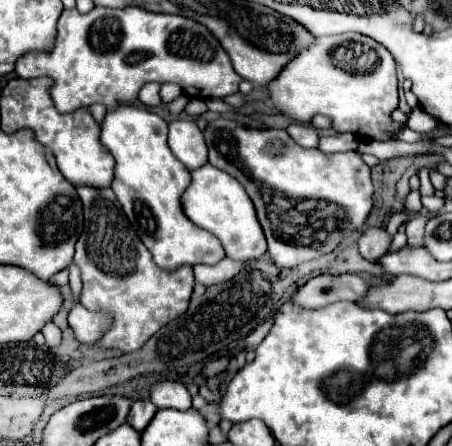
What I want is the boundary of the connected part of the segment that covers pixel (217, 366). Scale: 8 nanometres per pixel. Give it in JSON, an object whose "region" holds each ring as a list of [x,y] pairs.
{"region":[[[226,354],[226,356],[218,358],[218,360],[208,362],[208,366],[202,370],[202,374],[204,374],[204,376],[216,376],[216,374],[224,372],[224,370],[226,370],[226,366],[228,366],[228,360],[230,360],[230,354]]]}

